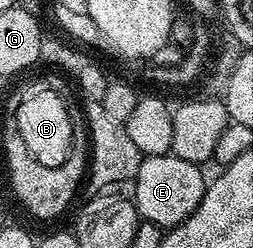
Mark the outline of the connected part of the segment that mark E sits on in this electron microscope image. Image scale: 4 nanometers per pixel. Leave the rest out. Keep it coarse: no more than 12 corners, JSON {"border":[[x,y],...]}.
{"border":[[171,153],[144,157],[141,221],[182,225],[202,203],[205,170]]}

